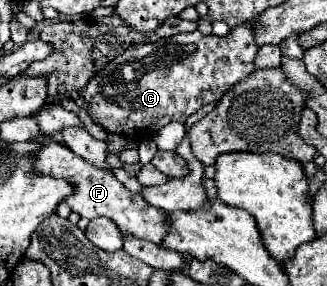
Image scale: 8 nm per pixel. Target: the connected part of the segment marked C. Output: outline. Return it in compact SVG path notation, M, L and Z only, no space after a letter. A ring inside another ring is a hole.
M241 24L233 28L227 36L215 36L215 34L201 34L199 30L189 34L175 34L171 38L161 38L157 42L147 44L131 44L131 48L125 50L125 54L117 56L113 62L109 62L93 80L89 80L85 88L83 100L91 106L93 120L111 134L123 134L133 140L151 138L157 130L161 130L165 124L179 120L185 122L191 114L201 110L207 104L219 102L219 98L239 80L249 76L255 70L255 54L259 46L255 42L255 26L253 24Z

